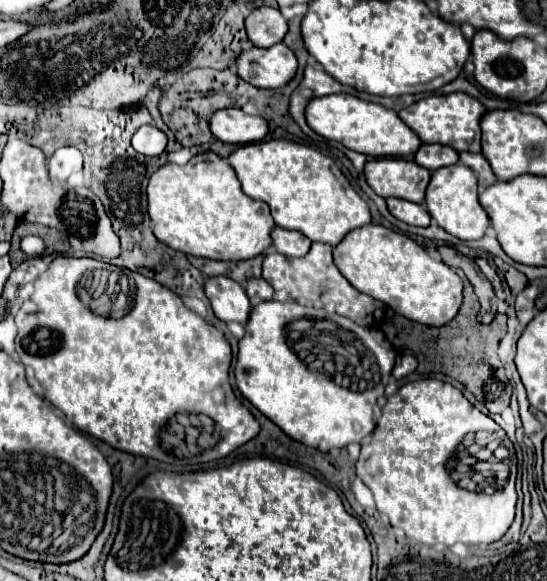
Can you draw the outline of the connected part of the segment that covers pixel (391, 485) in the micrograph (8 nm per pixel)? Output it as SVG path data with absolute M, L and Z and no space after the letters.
M420 379L414 383L406 383L404 387L400 387L396 395L388 397L386 405L382 407L382 415L376 423L376 431L370 443L362 445L360 457L356 461L356 475L372 491L378 511L390 519L392 527L404 529L404 533L410 539L420 541L424 545L446 545L446 547L452 547L454 543L488 545L498 541L514 521L518 499L515 487L517 465L516 473L514 469L510 471L510 481L506 481L504 489L494 495L488 495L488 493L470 493L454 485L454 479L446 469L446 461L450 459L450 453L454 453L458 441L462 441L466 433L494 431L494 429L498 429L498 425L480 409L470 405L470 401L454 385L444 383L440 379Z

